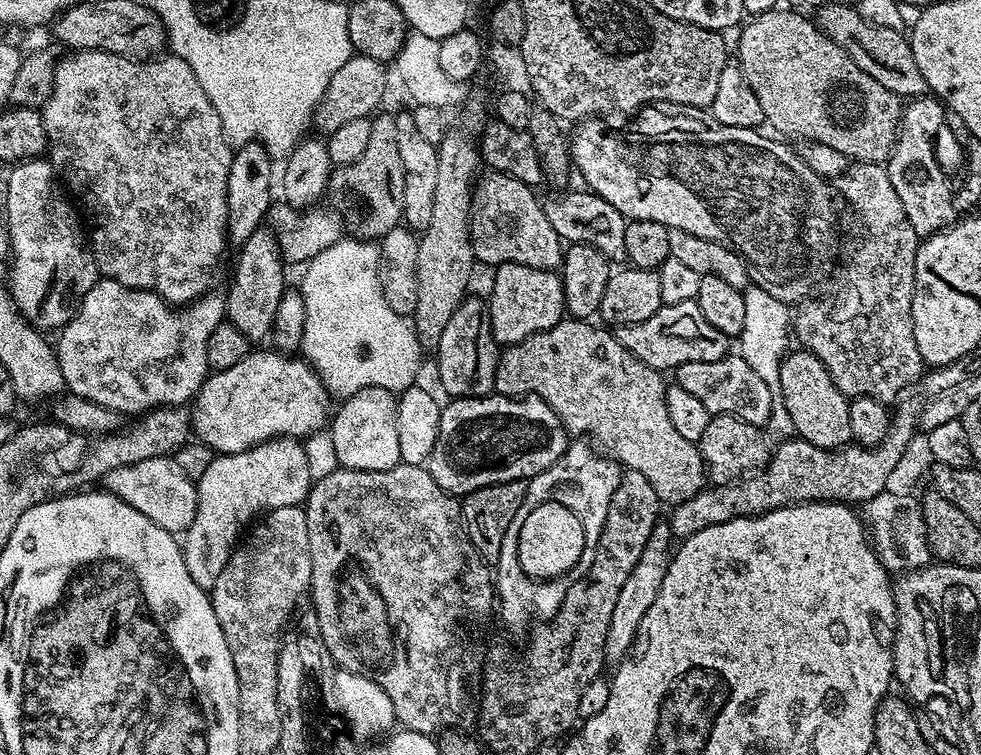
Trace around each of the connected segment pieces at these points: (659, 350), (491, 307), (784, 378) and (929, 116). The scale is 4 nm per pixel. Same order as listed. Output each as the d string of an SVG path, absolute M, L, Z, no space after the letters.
M695 300L661 306L646 322L621 327L618 339L630 354L657 370L674 370L682 366L682 362L714 362L730 352L730 337L706 322L706 314L702 314Z
M497 264L492 276L492 293L486 296L488 317L497 345L521 344L539 332L548 332L565 319L564 287L553 270L521 264Z
M792 350L780 364L779 399L784 401L786 414L794 422L795 435L799 439L823 448L842 448L851 443L849 397L834 386L834 378L822 366L822 362L813 352Z
M925 94L909 99L903 105L896 144L886 161L890 183L906 209L910 226L914 226L916 235L921 238L933 236L948 225L955 224L958 219L953 185L948 185L948 180L936 161L936 148L932 145L945 124L946 109L935 96Z

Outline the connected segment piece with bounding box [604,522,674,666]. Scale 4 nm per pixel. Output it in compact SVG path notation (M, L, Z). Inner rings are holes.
M657 522L646 547L642 549L642 558L638 558L630 578L622 585L618 594L618 603L614 606L614 614L610 614L610 630L606 630L606 646L604 659L609 665L615 666L628 655L634 638L638 634L638 626L642 618L646 618L646 610L654 606L654 598L658 598L658 590L662 586L662 578L666 578L670 553L674 548L674 537L667 523ZM673 543L673 544L672 544Z

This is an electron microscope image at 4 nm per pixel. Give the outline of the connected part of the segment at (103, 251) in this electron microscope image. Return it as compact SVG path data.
M73 51L56 65L52 93L43 106L42 115L44 133L48 139L47 159L57 177L62 181L63 187L73 197L76 195L80 199L79 207L86 221L86 236L90 241L92 256L96 259L97 273L105 280L122 282L122 286L127 288L137 288L158 294L173 306L187 306L192 301L199 300L215 285L212 283L216 280L216 271L220 268L224 248L229 247L226 198L233 149L224 136L222 122L218 122L218 110L210 106L210 98L206 98L206 90L202 90L198 78L194 78L194 70L190 70L190 66L182 58L171 54L164 55L159 58L133 58L119 56L113 52Z

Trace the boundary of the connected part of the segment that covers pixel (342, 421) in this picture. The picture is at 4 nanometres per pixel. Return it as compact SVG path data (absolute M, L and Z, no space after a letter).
M363 388L347 397L330 420L330 435L338 465L350 470L390 470L400 463L398 454L397 397L385 388Z

